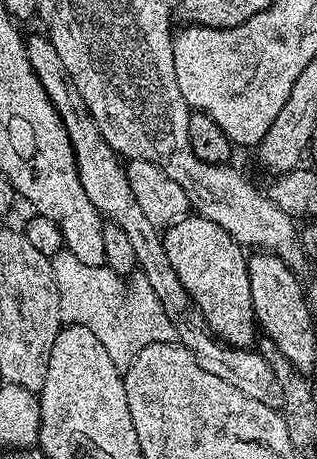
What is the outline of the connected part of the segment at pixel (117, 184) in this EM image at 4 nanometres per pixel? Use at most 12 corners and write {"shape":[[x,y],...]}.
{"shape":[[46,34],[29,61],[69,133],[77,173],[201,369],[278,408],[258,349],[212,335]]}

